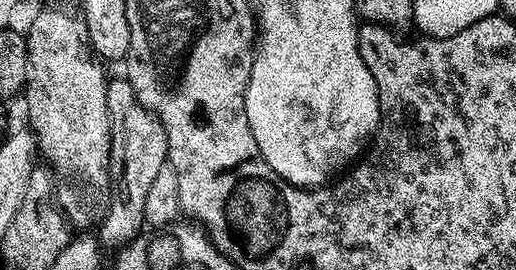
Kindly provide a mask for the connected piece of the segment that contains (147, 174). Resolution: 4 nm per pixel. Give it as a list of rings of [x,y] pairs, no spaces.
[[[128,80],[108,81],[107,110],[109,111],[109,158],[114,165],[121,164],[121,184],[114,191],[109,213],[99,225],[99,244],[102,249],[121,250],[142,235],[145,223],[147,193],[155,178],[166,171],[169,143],[164,126],[137,101],[137,95]]]

